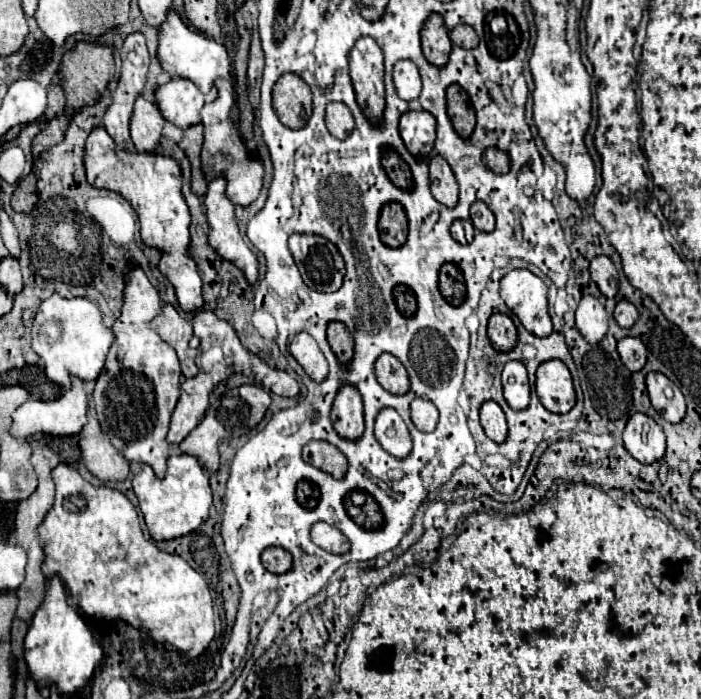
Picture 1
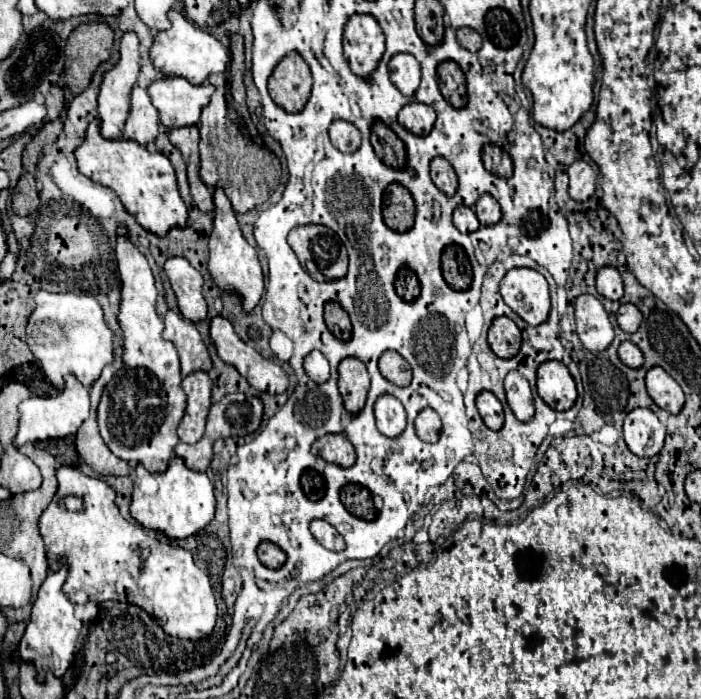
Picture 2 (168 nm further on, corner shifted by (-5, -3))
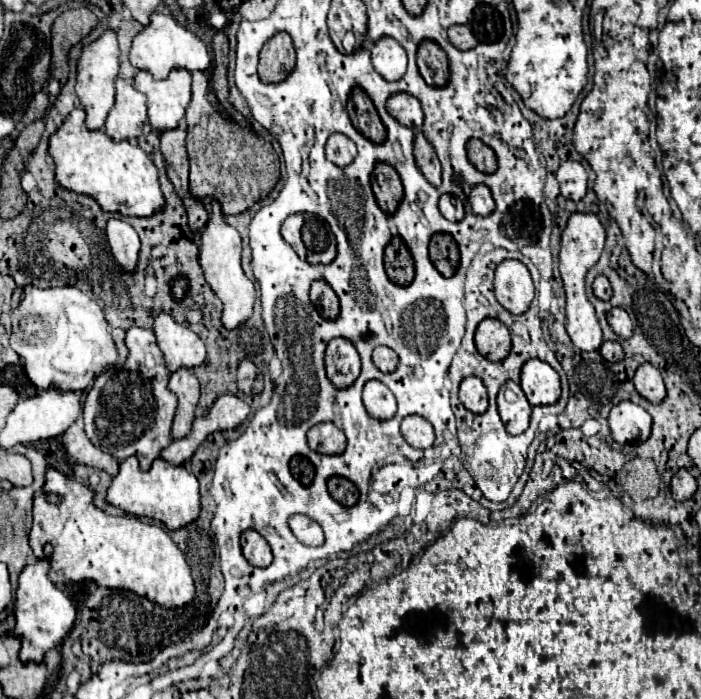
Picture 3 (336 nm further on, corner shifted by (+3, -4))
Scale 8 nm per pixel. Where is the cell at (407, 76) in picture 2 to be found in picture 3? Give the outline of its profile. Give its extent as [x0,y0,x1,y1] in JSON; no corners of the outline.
[372,36,406,80]

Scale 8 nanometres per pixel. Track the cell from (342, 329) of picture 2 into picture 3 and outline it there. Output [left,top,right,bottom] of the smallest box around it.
[310,280,338,320]

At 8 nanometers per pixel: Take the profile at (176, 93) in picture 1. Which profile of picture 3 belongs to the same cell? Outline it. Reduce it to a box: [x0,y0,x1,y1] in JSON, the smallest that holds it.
[134,68,190,134]

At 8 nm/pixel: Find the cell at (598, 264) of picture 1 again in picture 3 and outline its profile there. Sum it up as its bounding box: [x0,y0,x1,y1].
[592,276,612,300]

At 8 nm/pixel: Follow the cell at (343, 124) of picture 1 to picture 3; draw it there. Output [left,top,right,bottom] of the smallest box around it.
[326,134,356,166]

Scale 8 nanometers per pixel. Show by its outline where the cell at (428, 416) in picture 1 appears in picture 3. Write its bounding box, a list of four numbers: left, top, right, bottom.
[400,416,434,448]

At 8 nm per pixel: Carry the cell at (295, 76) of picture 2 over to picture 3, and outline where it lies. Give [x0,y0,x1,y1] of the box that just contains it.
[258,32,294,80]

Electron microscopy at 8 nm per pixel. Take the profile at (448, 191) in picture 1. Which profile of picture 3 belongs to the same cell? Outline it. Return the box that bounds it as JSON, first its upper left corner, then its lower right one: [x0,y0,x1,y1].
[414,132,440,186]

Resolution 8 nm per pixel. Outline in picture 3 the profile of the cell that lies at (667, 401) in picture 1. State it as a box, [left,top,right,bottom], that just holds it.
[634,362,666,404]

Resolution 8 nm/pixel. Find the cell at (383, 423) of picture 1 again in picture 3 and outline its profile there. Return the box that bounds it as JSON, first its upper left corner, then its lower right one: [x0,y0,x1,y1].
[362,380,396,420]

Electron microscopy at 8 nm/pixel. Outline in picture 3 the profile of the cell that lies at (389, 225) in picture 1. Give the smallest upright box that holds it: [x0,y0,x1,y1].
[372,162,404,212]

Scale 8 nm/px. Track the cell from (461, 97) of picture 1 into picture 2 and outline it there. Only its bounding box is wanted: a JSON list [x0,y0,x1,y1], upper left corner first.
[436,61,468,109]

